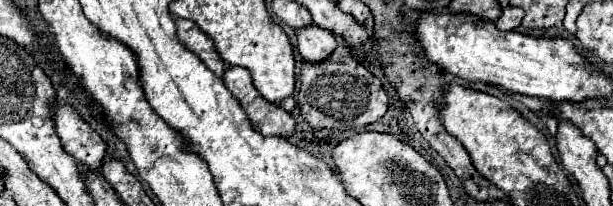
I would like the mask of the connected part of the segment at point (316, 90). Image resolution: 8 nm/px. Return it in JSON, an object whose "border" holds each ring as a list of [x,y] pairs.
{"border":[[[339,45],[329,59],[317,65],[303,65],[297,103],[311,127],[343,131],[379,121],[387,111],[387,93],[381,81],[365,65],[355,61],[345,45]]]}

